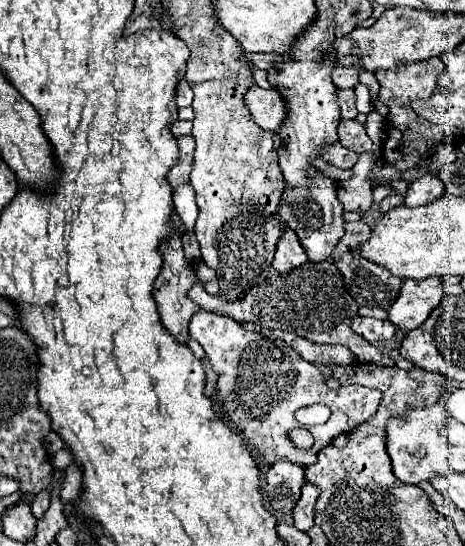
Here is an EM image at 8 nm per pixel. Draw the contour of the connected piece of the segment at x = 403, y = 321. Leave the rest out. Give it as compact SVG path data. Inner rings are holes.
M442 278L406 280L402 284L400 296L388 308L388 320L396 328L410 332L424 324L424 320L438 306L442 296L444 296Z

